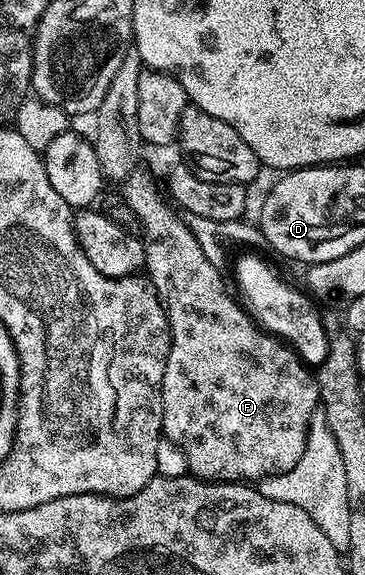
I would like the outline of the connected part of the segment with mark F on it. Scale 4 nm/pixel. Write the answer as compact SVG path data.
M137 169L124 181L125 203L145 226L145 266L147 278L165 307L171 342L161 382L164 438L170 439L185 454L188 470L206 481L257 481L294 467L303 457L309 420L319 407L317 376L281 339L254 322L232 294L225 292L225 279L187 229L180 214L161 200L157 183Z

